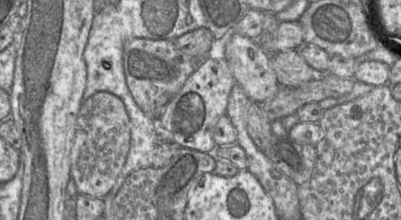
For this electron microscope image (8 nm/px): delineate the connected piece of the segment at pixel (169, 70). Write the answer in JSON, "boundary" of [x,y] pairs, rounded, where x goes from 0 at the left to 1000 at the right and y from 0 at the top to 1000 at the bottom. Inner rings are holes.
{"boundary":[[[332,173],[317,182],[307,214],[307,300],[319,405],[352,500],[382,536],[397,532],[389,527],[392,505],[411,491],[499,286],[456,245],[434,182]]]}

